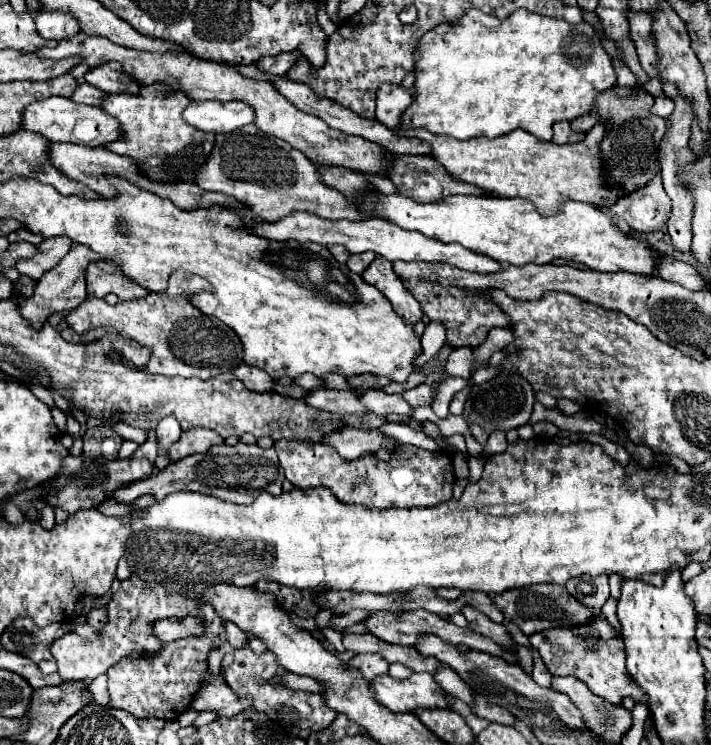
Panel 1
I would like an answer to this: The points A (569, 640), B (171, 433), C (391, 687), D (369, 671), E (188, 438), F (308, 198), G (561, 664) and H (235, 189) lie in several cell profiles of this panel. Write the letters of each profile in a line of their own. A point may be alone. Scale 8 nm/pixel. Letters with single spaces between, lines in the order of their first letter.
A G
B
C
D
E
F H

